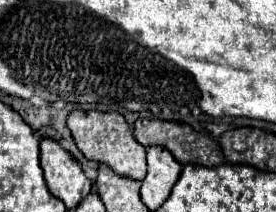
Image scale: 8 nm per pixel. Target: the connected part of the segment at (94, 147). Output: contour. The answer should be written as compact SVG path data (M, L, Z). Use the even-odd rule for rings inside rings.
M72 111L66 119L66 125L76 141L76 147L86 159L106 163L112 171L130 179L146 177L146 147L134 139L132 129L120 113L98 113L98 111Z

